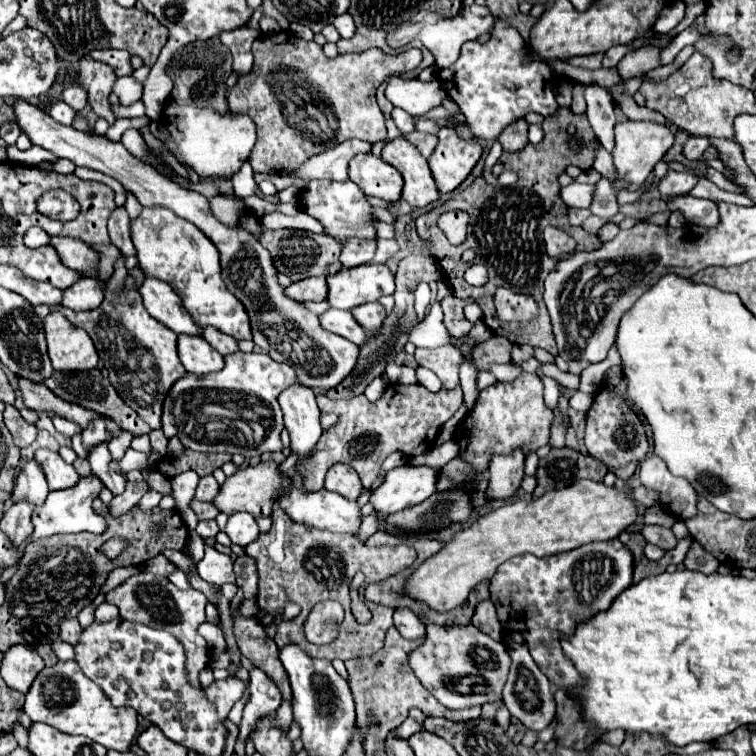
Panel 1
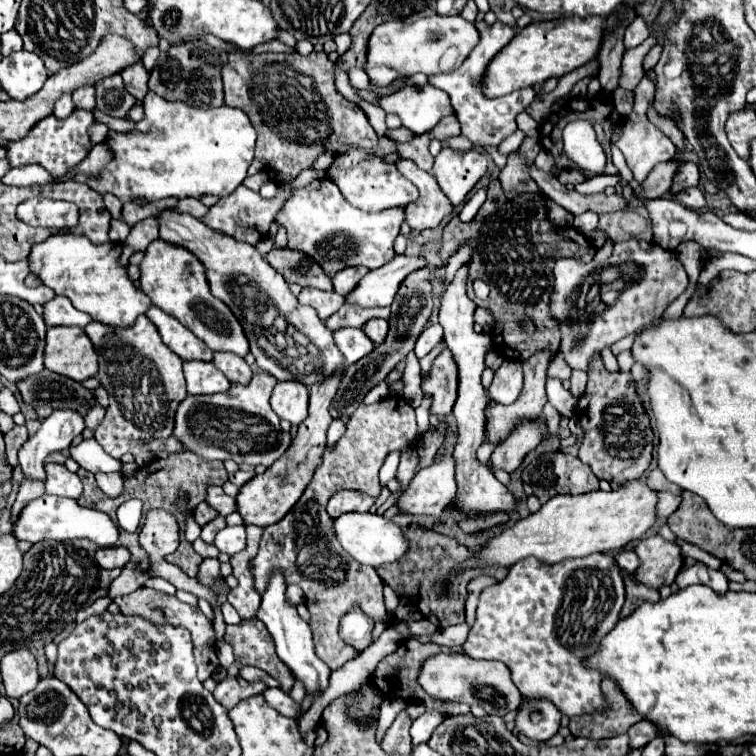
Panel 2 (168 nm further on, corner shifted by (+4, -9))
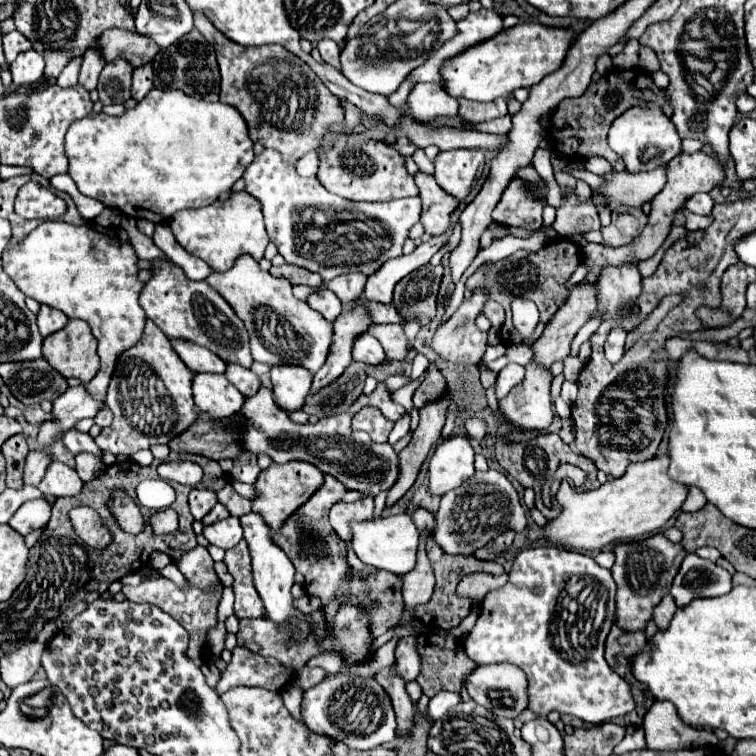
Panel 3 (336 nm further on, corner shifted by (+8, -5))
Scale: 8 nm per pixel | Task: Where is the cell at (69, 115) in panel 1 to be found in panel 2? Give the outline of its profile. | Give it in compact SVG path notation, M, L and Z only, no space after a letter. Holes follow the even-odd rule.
M62 95L58 101L56 101L56 105L54 105L54 115L56 117L68 117L70 113L74 111L74 105L72 105L72 95Z

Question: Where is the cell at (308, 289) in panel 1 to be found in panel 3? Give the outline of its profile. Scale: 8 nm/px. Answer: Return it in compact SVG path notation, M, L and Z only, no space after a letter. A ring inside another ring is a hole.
M326 287L316 289L316 291L306 299L306 303L308 303L312 309L320 311L326 321L334 321L334 319L342 313L342 303L340 303L340 299L338 299L330 289L326 289Z

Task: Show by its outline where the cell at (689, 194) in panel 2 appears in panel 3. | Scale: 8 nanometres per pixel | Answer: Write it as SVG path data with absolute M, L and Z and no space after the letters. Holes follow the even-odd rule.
M696 193L692 195L686 205L684 205L688 211L692 213L698 213L698 215L710 215L712 213L712 207L714 207L714 201L710 199L708 193Z

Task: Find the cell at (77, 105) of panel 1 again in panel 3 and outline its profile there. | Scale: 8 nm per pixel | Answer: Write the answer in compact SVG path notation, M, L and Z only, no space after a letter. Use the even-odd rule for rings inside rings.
M92 43L88 47L88 53L84 53L78 85L82 85L86 91L92 91L96 87L96 81L98 81L102 67L104 67L104 63L100 61L100 53L96 53L96 43Z

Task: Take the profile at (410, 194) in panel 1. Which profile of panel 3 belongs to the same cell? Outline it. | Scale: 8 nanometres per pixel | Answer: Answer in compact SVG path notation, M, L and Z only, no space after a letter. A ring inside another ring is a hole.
M418 171L414 181L420 189L422 215L420 223L424 225L426 235L442 235L450 227L450 213L458 207L458 199L448 195L432 175Z

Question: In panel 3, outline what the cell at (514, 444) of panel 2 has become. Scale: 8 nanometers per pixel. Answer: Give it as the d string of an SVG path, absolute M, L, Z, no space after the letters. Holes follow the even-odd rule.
M530 361L526 365L524 383L516 385L504 399L498 401L500 413L506 423L520 429L546 431L554 419L550 403L550 383L550 371L540 369Z

